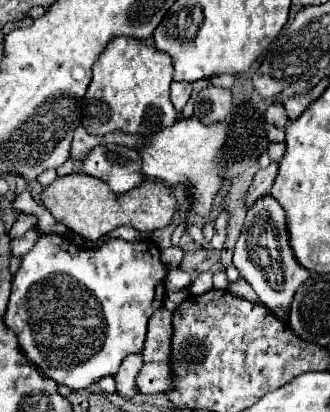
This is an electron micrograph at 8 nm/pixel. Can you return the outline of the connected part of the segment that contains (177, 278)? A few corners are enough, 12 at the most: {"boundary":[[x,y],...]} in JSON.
{"boundary":[[170,270],[166,290],[178,292],[190,286],[190,276],[182,270]]}

